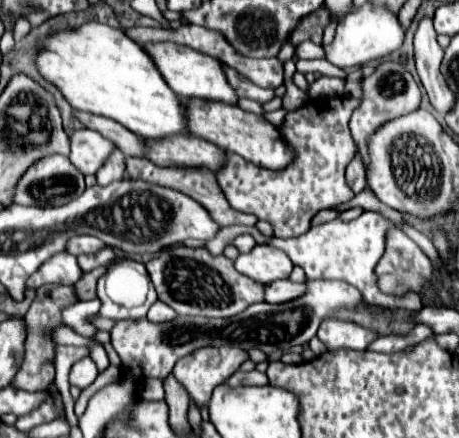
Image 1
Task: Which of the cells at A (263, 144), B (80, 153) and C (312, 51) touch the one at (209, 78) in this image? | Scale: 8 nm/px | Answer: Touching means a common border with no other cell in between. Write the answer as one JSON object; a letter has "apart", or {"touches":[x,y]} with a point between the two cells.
{"A":{"touches":[209,99]},"B":"apart","C":"apart"}

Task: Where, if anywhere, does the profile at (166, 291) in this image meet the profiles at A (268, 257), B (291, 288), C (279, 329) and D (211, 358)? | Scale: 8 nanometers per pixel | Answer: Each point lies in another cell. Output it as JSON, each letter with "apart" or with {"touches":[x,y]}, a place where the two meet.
{"A":{"touches":[246,275]},"B":{"touches":[264,293]},"C":{"touches":[220,318]},"D":"apart"}

